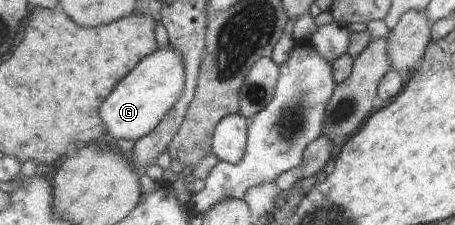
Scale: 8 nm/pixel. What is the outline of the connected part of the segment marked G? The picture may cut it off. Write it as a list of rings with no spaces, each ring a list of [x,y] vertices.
[[[168,43],[156,53],[144,57],[142,61],[122,80],[114,93],[102,105],[100,114],[108,125],[110,141],[130,139],[137,142],[152,133],[175,105],[179,104],[187,84],[187,66],[184,53]]]

